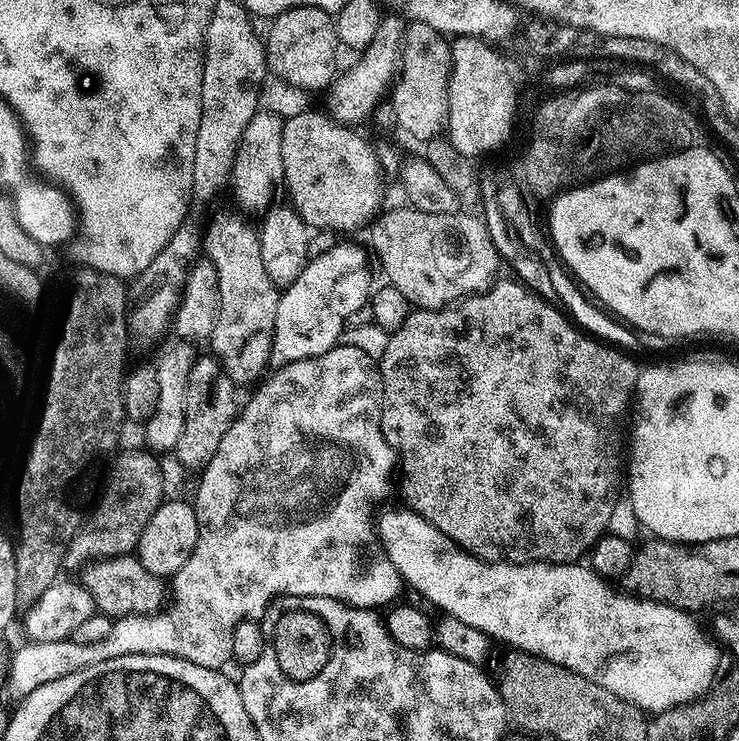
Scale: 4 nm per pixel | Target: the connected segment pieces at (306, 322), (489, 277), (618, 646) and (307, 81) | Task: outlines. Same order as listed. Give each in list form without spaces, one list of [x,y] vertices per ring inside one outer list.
[[[337,242],[333,248],[326,250],[326,254],[311,257],[297,280],[281,291],[278,314],[274,318],[272,353],[268,359],[268,363],[273,369],[286,366],[290,362],[321,356],[340,343],[340,336],[344,333],[345,328],[349,327],[351,315],[355,311],[365,308],[374,291],[372,272],[368,269],[369,253],[365,252],[356,244]]]
[[[403,206],[403,207],[404,208],[396,208],[393,210],[393,212],[386,213],[387,211],[385,211],[383,214],[377,215],[376,219],[372,221],[370,225],[370,231],[372,231],[372,248],[373,249],[371,248],[371,251],[374,253],[374,256],[375,256],[374,251],[376,251],[376,256],[378,259],[380,259],[380,264],[382,267],[384,267],[385,274],[388,275],[387,283],[391,285],[391,287],[396,288],[398,290],[398,294],[402,294],[403,296],[405,296],[405,298],[409,302],[409,305],[415,306],[416,308],[447,308],[469,296],[478,296],[480,295],[481,292],[486,292],[492,287],[492,285],[495,283],[495,280],[497,279],[496,272],[498,270],[498,264],[500,266],[500,257],[497,251],[495,250],[495,244],[491,240],[489,232],[486,228],[486,224],[479,215],[467,216],[466,214],[467,211],[464,211],[464,210],[461,210],[458,212],[451,212],[450,214],[426,214],[422,210],[418,210],[417,208],[414,208],[411,206]]]
[[[411,510],[403,511],[388,512],[381,518],[378,539],[401,579],[421,592],[434,607],[441,608],[441,613],[474,626],[474,630],[482,630],[493,641],[509,644],[509,649],[540,656],[590,679],[645,714],[665,712],[677,704],[699,700],[716,684],[721,645],[700,629],[691,611],[659,604],[657,600],[642,600],[635,594],[619,596],[609,581],[584,562],[510,564],[480,560],[446,538],[426,518]]]
[[[303,4],[300,8],[291,8],[280,13],[271,21],[272,29],[266,32],[266,55],[271,75],[277,76],[284,84],[292,88],[301,88],[304,92],[316,92],[319,88],[327,89],[336,80],[336,48],[338,41],[336,37],[336,22],[333,13],[321,8],[311,8]]]

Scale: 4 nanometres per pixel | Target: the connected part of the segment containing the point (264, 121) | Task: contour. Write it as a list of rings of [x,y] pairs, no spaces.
[[[266,108],[256,112],[250,120],[239,144],[232,167],[230,190],[234,192],[237,204],[244,210],[265,213],[270,207],[277,186],[283,183],[285,167],[282,163],[282,130],[284,120]]]

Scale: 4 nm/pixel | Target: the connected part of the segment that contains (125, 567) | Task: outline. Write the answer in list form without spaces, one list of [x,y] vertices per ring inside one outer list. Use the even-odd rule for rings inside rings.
[[[132,554],[93,560],[84,565],[78,580],[96,600],[97,613],[103,613],[111,618],[147,616],[161,611],[166,600],[165,581],[159,576],[150,574],[150,570],[146,570],[146,566],[142,566],[142,562]]]

